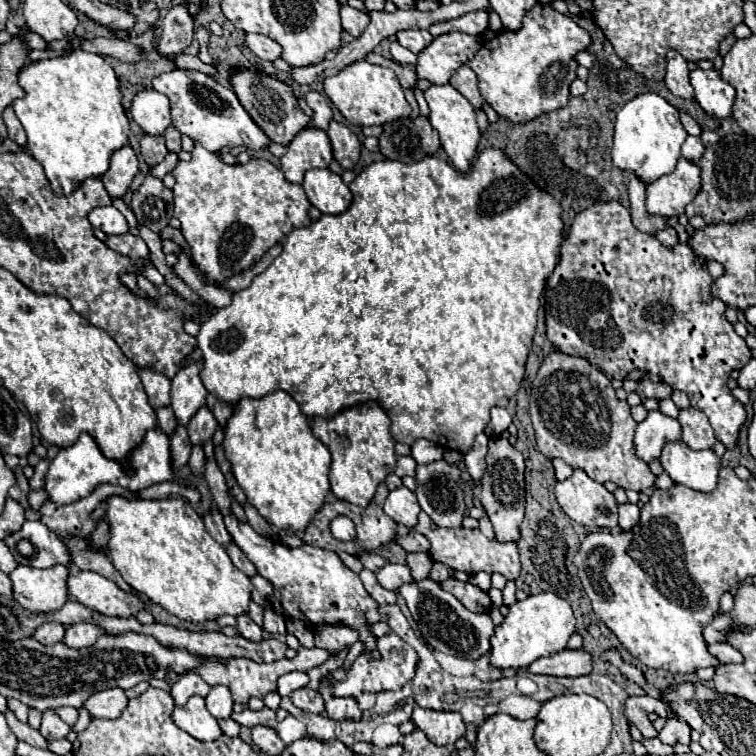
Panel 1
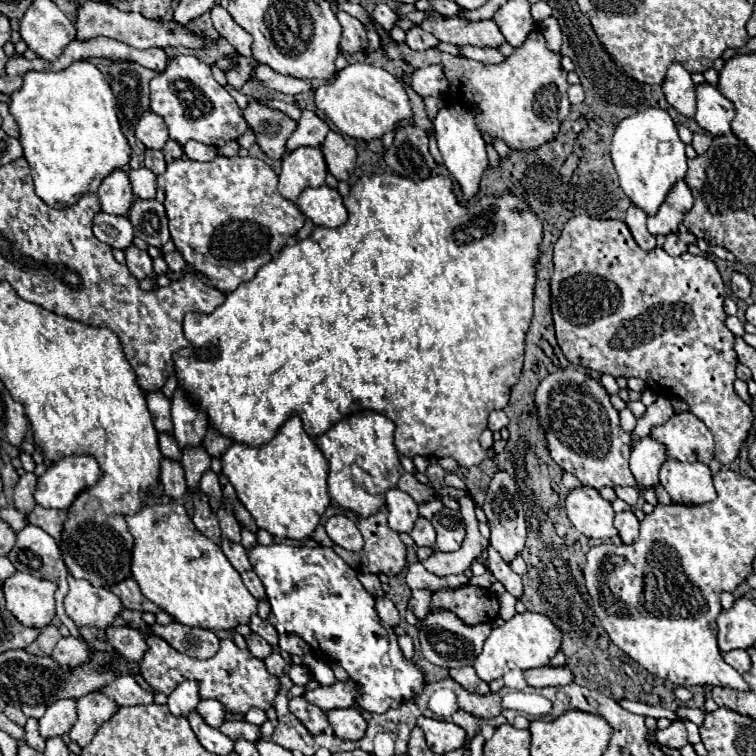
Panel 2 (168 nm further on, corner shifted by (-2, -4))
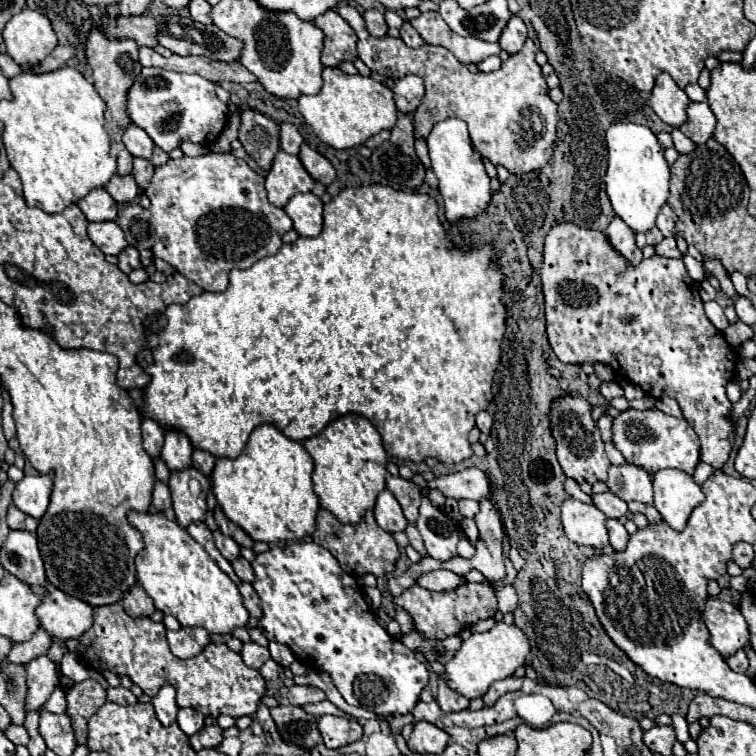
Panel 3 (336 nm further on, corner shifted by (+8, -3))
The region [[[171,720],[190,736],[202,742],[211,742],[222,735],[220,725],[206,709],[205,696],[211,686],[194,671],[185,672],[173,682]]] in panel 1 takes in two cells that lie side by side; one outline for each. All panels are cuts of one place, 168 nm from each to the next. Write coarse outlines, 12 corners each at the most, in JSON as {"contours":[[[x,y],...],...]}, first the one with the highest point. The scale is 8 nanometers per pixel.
{"contours":[[[194,671],[173,682],[174,706],[190,696],[208,696],[211,686]],[[202,696],[174,706],[171,720],[202,742],[223,733]]]}

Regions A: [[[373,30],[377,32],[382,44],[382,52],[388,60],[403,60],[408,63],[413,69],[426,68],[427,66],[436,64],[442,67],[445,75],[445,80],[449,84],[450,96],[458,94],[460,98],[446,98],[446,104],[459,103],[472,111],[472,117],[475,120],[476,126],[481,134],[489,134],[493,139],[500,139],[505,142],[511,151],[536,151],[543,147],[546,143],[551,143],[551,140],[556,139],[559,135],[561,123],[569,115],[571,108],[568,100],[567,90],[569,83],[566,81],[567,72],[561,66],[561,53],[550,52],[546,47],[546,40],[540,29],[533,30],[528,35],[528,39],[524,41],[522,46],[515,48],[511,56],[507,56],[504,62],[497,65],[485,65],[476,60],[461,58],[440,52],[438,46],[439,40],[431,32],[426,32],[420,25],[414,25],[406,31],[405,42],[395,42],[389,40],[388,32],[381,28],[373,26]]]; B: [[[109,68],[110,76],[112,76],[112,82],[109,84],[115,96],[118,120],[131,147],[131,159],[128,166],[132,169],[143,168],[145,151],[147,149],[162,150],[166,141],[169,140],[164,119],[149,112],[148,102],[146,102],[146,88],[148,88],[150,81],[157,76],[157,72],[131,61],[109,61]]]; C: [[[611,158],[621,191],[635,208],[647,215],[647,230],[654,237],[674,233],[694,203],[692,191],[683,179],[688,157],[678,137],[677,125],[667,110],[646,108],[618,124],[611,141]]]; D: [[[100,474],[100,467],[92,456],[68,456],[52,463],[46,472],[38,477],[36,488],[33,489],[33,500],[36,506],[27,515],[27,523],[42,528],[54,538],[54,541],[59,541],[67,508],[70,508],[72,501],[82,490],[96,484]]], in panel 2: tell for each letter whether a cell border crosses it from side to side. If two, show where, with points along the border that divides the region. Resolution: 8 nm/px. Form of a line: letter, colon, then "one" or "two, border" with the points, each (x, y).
A: two, border (405, 41), (413, 49), (435, 48)
B: two, border (148, 112), (146, 111), (134, 126), (134, 136), (147, 148)
C: two, border (683, 179), (670, 190), (655, 214), (647, 217)
D: two, border (36, 505), (51, 508), (66, 510)

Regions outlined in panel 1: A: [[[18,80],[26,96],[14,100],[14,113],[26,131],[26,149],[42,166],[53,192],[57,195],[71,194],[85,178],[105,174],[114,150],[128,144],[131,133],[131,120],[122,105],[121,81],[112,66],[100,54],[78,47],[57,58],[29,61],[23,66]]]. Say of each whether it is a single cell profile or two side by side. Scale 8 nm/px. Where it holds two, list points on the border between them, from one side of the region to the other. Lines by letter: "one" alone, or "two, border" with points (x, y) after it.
A: one

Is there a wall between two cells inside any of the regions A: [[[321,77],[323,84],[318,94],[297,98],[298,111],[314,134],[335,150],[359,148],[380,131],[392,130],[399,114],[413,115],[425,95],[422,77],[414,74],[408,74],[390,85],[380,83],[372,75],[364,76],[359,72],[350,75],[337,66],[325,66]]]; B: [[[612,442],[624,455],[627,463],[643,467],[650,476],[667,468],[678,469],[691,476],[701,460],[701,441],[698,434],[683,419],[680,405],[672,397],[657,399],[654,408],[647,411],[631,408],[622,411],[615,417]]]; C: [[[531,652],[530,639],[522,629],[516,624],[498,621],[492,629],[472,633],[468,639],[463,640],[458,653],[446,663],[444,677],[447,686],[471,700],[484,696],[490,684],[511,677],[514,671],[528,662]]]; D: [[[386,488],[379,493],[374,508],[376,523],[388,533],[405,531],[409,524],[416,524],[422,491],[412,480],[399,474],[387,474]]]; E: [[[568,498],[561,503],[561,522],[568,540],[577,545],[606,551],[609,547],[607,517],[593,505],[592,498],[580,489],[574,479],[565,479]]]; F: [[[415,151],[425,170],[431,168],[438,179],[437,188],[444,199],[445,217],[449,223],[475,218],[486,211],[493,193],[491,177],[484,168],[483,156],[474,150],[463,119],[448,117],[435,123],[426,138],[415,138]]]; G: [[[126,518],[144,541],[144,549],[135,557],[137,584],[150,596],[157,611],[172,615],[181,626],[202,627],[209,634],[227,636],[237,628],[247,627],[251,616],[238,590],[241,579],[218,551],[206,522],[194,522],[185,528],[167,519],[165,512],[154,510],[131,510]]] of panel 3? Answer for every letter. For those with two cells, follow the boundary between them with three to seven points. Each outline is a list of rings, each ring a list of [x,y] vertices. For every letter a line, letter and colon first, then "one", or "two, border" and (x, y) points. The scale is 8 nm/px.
A: two, border (392, 85), (391, 90), (395, 106), (400, 112)
B: two, border (654, 408), (658, 408), (673, 416), (682, 417)
C: one
D: two, border (387, 488), (399, 504), (408, 524)
E: two, border (569, 497), (573, 496), (583, 502), (592, 504)
F: two, border (425, 138), (428, 153), (431, 167)
G: two, border (186, 528), (185, 530), (237, 586)

